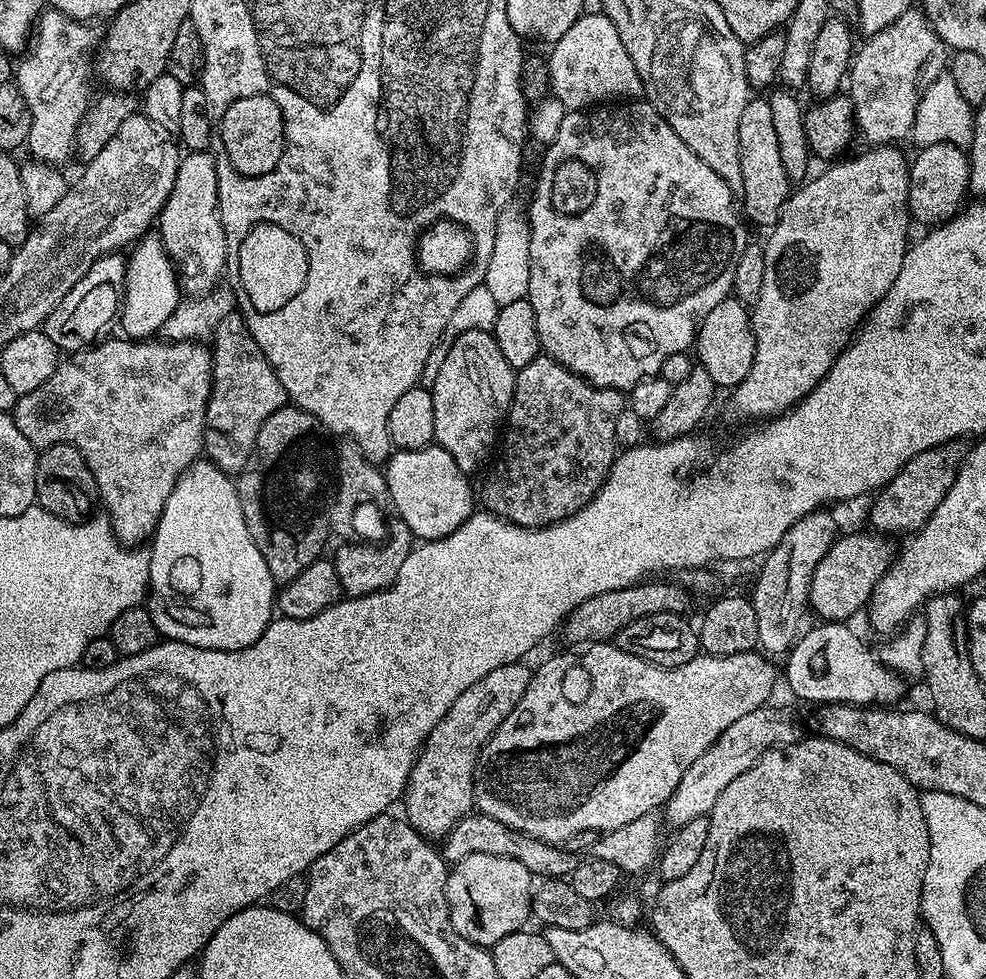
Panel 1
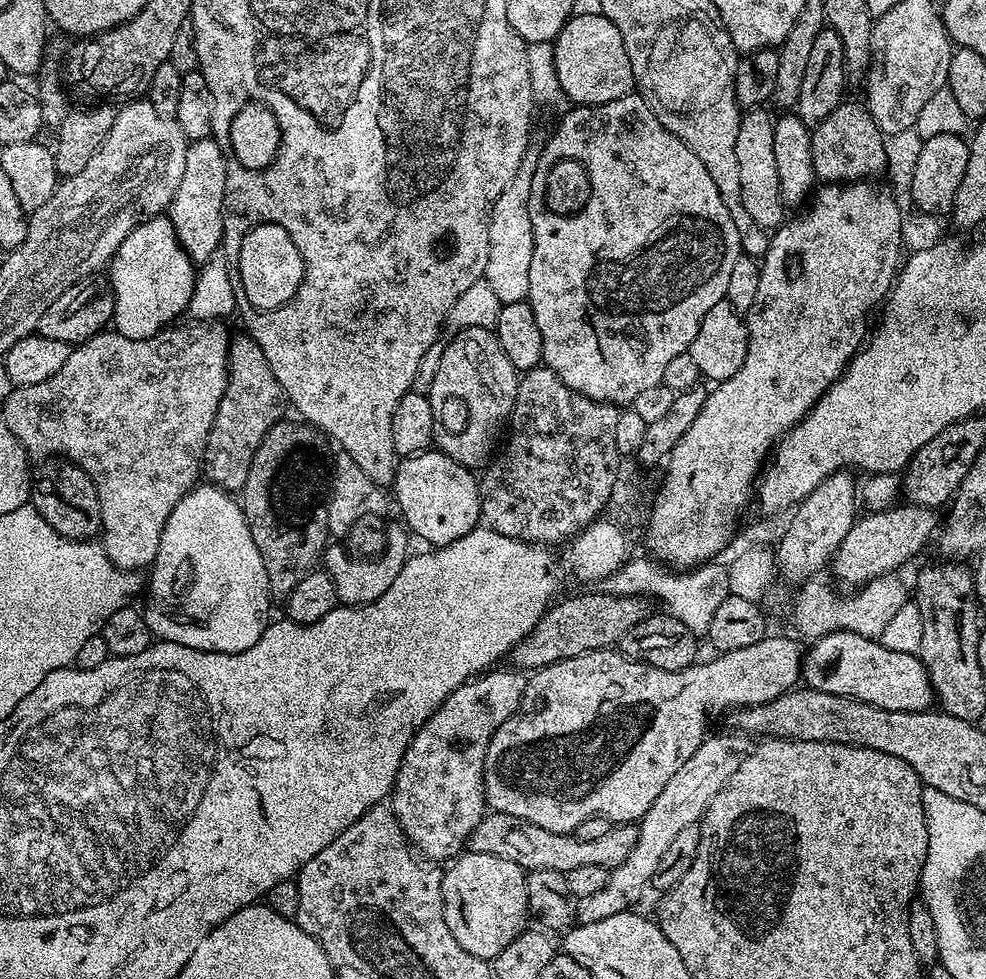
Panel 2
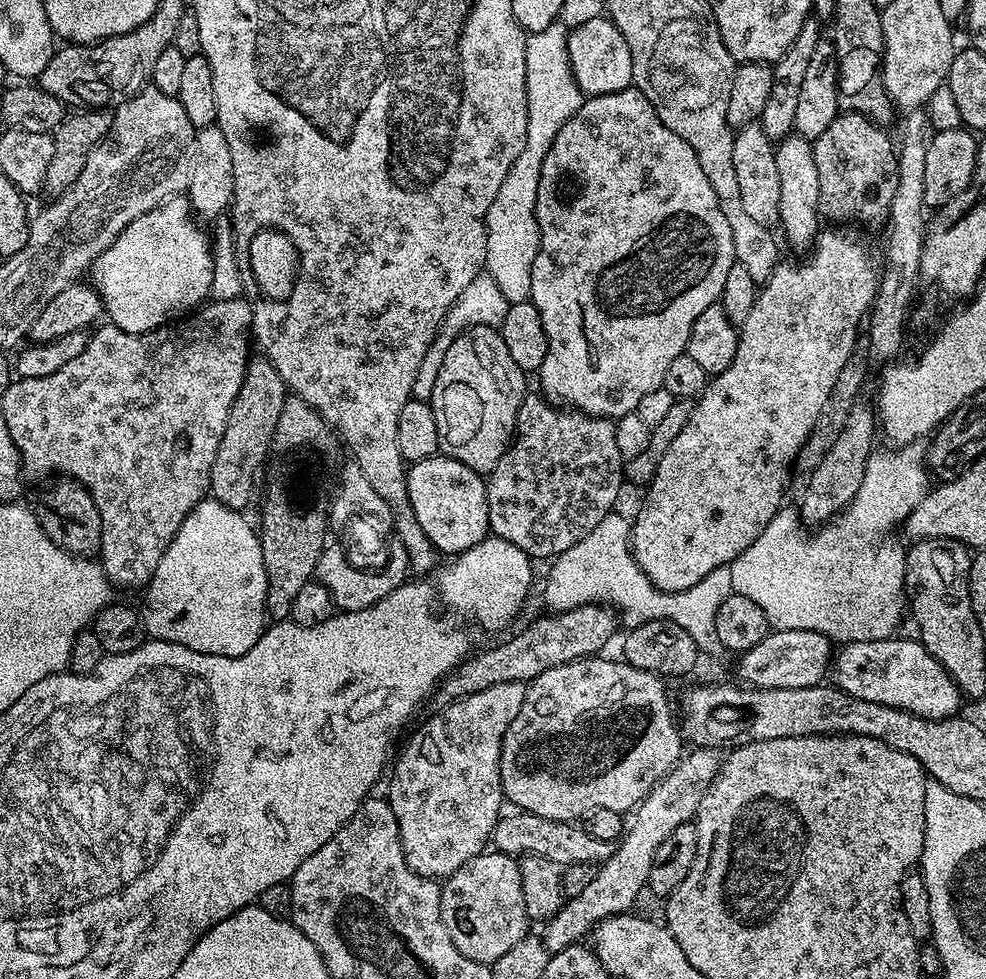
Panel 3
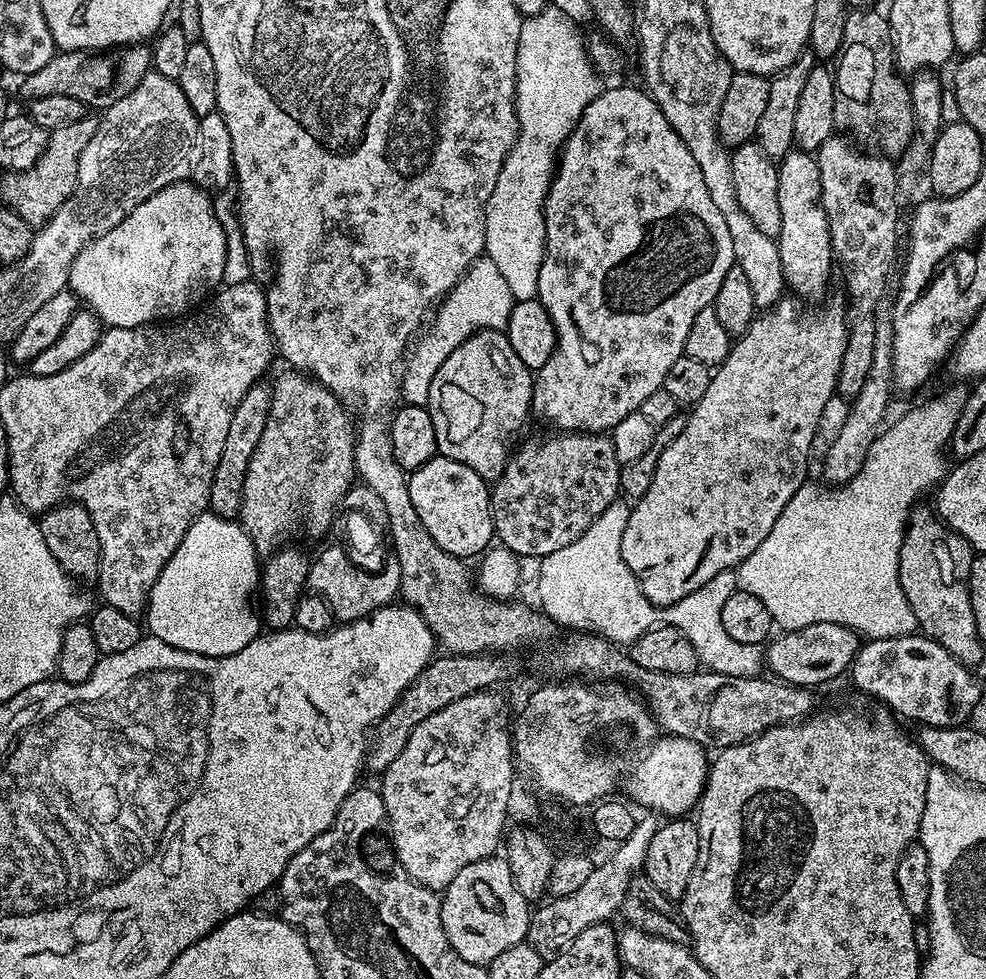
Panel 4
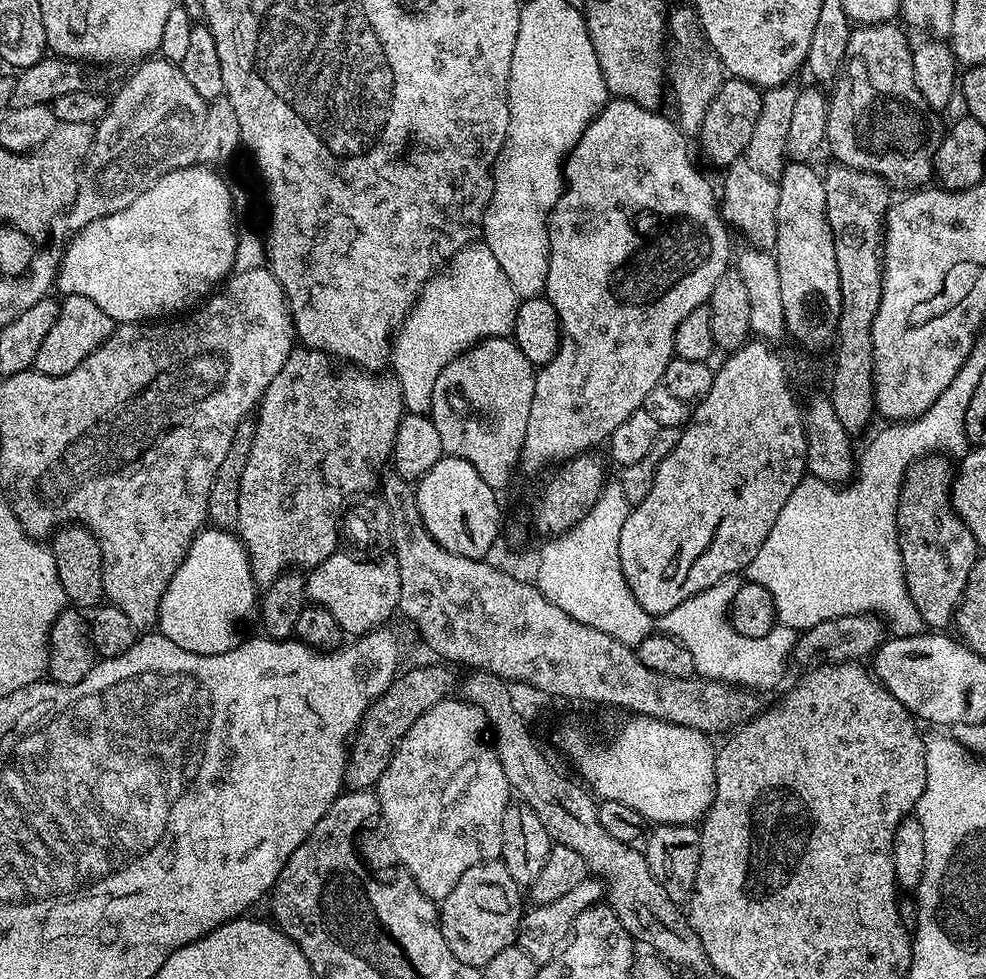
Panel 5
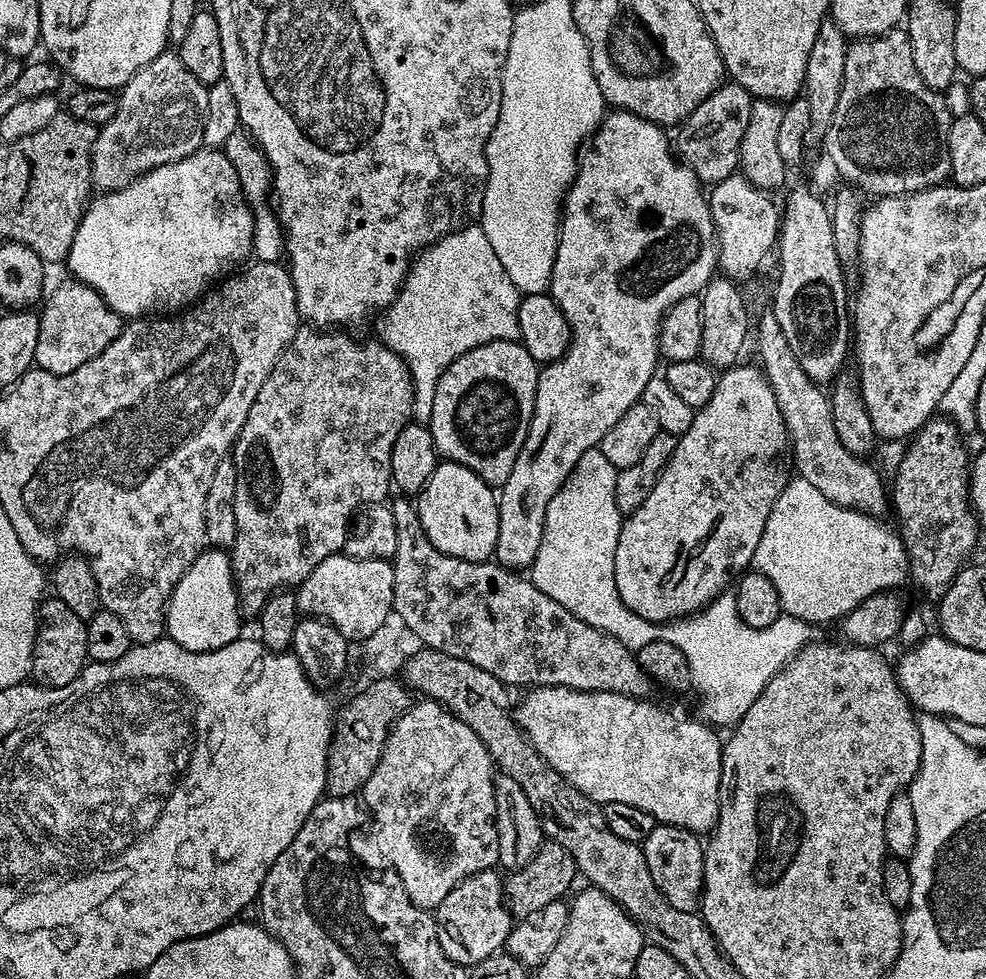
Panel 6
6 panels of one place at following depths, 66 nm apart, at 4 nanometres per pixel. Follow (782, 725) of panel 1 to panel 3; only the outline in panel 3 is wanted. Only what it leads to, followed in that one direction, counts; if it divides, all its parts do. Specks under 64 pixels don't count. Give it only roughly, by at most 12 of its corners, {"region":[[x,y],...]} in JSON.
{"region":[[693,747],[636,805],[611,858],[543,925],[548,953],[581,943],[648,888],[670,830],[720,773]]}

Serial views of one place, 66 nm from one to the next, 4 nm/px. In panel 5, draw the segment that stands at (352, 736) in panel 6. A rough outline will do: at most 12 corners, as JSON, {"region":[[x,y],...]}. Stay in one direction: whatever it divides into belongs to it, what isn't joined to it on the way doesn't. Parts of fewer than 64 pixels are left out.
{"region":[[447,665],[403,671],[367,708],[346,784],[373,789],[410,726],[453,693]]}

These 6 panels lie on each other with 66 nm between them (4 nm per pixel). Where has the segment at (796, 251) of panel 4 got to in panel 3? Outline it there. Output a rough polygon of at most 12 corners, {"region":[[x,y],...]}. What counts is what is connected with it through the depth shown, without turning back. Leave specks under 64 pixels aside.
{"region":[[812,141],[776,144],[779,227],[792,248],[822,231]]}

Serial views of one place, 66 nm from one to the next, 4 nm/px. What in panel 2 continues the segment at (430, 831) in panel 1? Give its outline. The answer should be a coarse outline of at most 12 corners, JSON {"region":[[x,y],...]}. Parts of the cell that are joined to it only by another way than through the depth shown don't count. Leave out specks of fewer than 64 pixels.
{"region":[[489,670],[418,728],[390,806],[432,862],[487,813],[490,738],[528,676]]}

